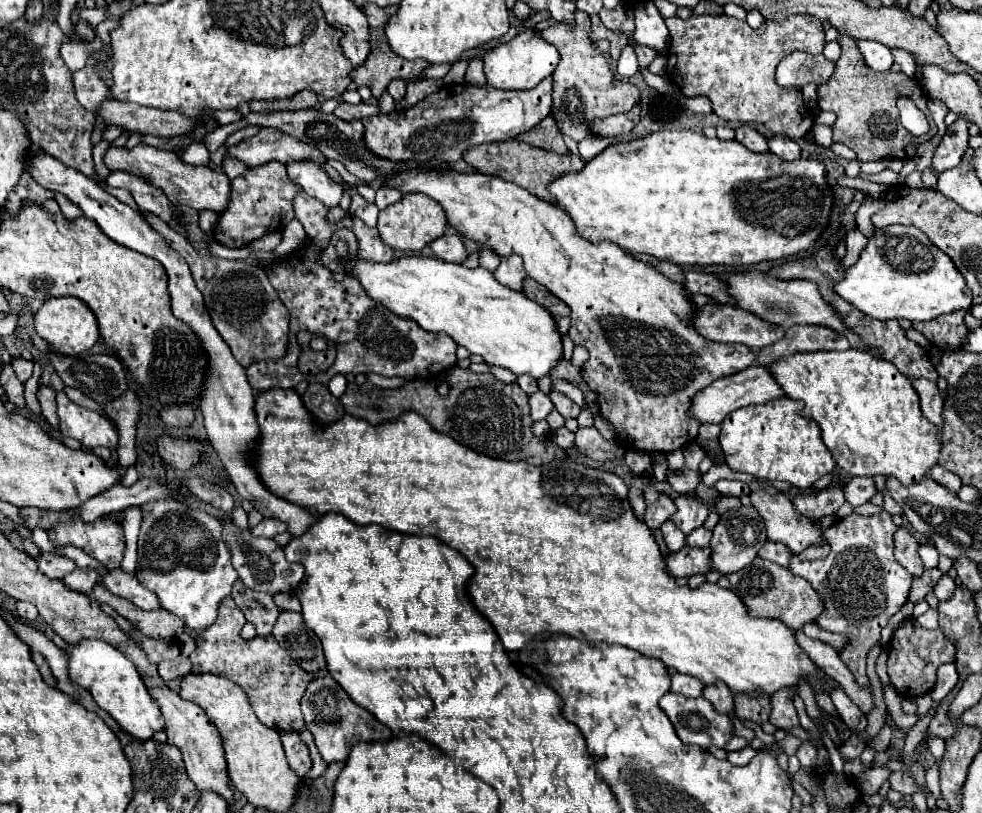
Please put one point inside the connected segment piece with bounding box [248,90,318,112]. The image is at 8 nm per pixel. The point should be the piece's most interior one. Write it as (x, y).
(304, 100)

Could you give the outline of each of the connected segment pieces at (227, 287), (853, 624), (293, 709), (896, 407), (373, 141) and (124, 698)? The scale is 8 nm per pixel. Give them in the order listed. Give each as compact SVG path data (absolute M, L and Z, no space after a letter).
M144 214L144 218L158 230L164 240L190 264L192 276L198 290L204 296L206 310L212 318L214 328L222 340L230 346L234 358L240 366L248 368L254 362L280 358L286 354L288 346L288 310L278 298L278 292L272 288L266 270L258 262L250 260L220 260L214 256L200 256L186 236L176 234L166 222L154 214Z
M884 510L874 516L850 514L822 532L824 542L830 546L830 554L824 560L800 560L798 556L792 556L788 564L792 574L806 578L814 586L826 606L816 624L850 638L850 644L840 652L840 658L862 686L870 686L866 676L866 654L880 642L880 632L886 622L908 600L912 584L912 576L894 558L894 530L898 530L898 526Z
M232 596L224 598L218 606L218 618L212 626L202 630L202 634L196 634L198 648L190 656L192 660L192 672L214 672L218 676L224 676L232 682L236 682L250 698L252 708L262 720L262 724L274 728L274 730L294 730L302 732L306 730L302 712L300 712L300 700L304 696L306 686L312 680L312 674L306 674L288 654L282 650L274 640L244 640L240 636L242 626L246 624L244 614L234 604Z
M846 350L846 352L822 352L822 354L794 354L786 362L774 362L768 366L786 396L802 400L806 408L804 416L814 418L822 430L824 444L832 452L836 466L852 476L892 476L902 484L920 482L932 466L938 464L942 442L938 438L936 424L928 422L920 410L918 394L910 380L884 358L874 358L868 352Z
M544 78L530 90L498 90L492 86L474 88L468 84L444 86L436 94L420 100L412 108L392 114L364 118L366 146L382 158L438 158L456 162L476 144L512 140L550 116L552 78Z
M54 636L54 644L60 646L64 652L68 652L68 678L86 688L96 704L106 710L130 736L138 740L152 738L158 730L164 730L164 718L160 712L158 702L150 696L146 690L138 670L134 670L132 662L122 658L118 650L110 648L106 642L96 638L84 638L78 642L78 646L66 644L60 636Z

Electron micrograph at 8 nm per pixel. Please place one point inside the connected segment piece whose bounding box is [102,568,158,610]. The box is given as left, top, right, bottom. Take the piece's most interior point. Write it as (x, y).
(125, 585)

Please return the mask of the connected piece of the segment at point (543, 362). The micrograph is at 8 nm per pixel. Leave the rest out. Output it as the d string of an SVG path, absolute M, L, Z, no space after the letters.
M338 240L336 254L338 260L346 264L346 274L356 278L372 300L380 302L400 318L412 318L414 322L418 322L420 328L428 332L448 334L458 346L464 346L472 354L480 354L488 366L502 366L512 370L516 376L530 374L538 380L540 376L546 376L548 370L562 358L562 336L552 314L540 304L526 298L524 292L510 290L496 282L492 272L488 272L486 268L466 268L464 264L452 264L426 256L402 256L380 264L348 256L346 240Z

